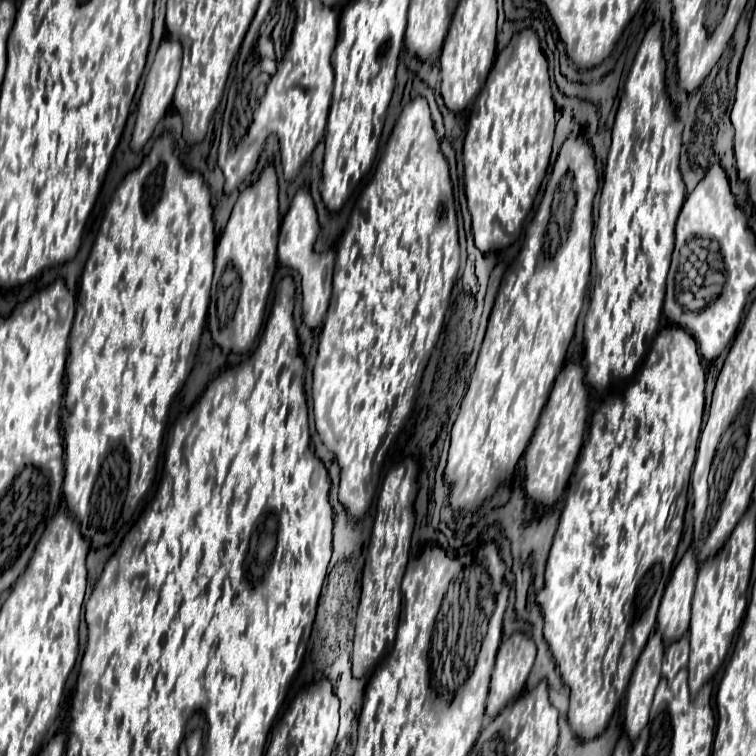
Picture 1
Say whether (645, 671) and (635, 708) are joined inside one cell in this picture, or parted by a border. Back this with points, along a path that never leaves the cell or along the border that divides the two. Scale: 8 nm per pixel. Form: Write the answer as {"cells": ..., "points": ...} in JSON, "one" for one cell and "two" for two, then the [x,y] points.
{"cells":"one","points":[[632,707]]}

